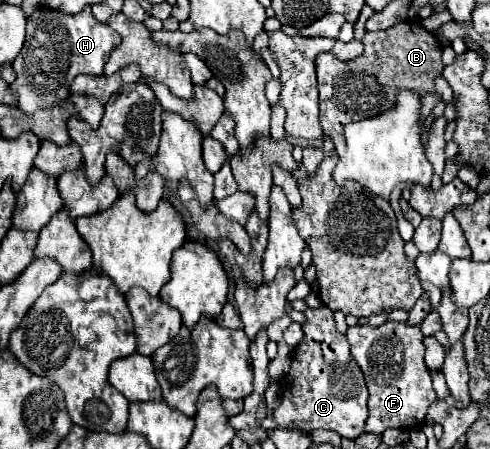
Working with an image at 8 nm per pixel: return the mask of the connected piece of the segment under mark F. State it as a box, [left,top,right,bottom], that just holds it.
[346,321,436,433]

